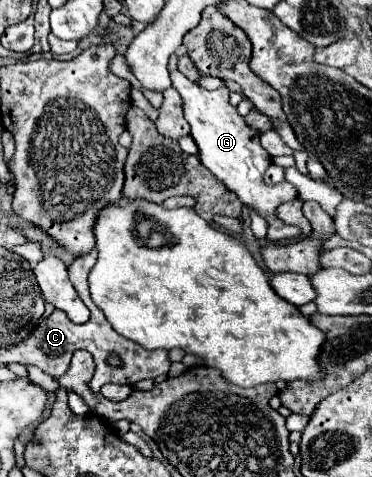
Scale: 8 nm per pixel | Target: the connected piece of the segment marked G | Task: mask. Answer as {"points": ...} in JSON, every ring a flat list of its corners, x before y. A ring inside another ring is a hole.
{"points":[[171,71,171,85,181,97,181,107,185,121,191,125,191,137,199,147,199,159,201,163,219,179,225,183,227,189,231,189,243,205,249,205,257,209,257,213,269,223,267,237,271,239,289,239,301,235,299,227,285,225,275,217,275,207,283,201,291,201,297,197,297,191,291,183,282,181,277,185,267,185,263,181,263,173,267,165,271,163,269,153,261,147,257,131,249,129,241,115,237,115,235,107,229,103,229,89,221,87,215,91,203,89,195,83,191,83,187,77,183,77,179,71]]}

